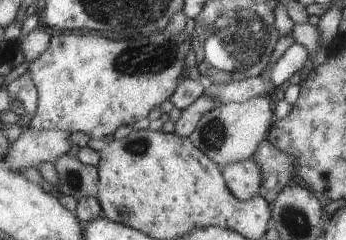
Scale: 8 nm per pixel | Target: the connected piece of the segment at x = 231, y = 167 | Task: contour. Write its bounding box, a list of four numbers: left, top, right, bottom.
[222,158,262,201]

